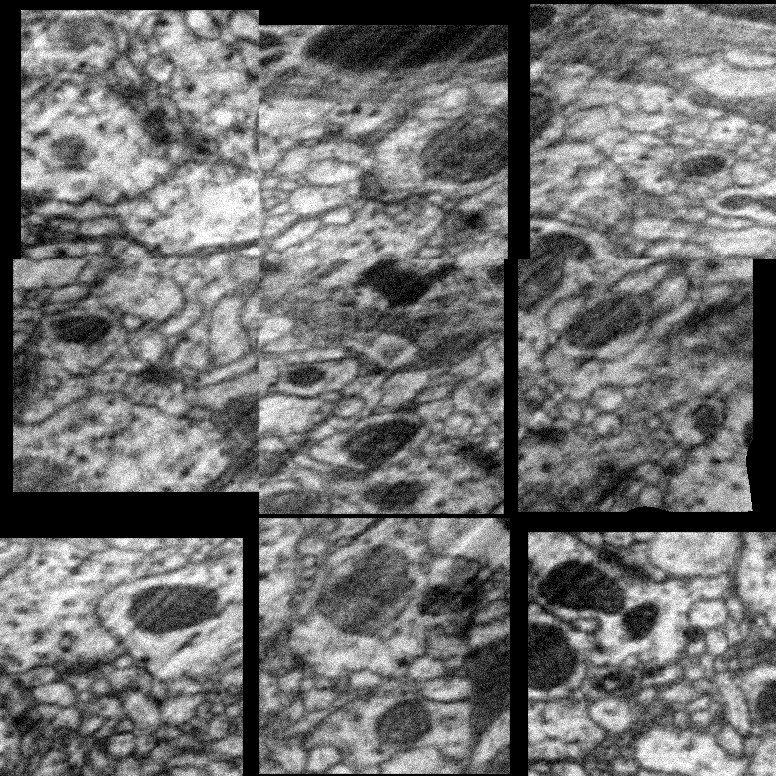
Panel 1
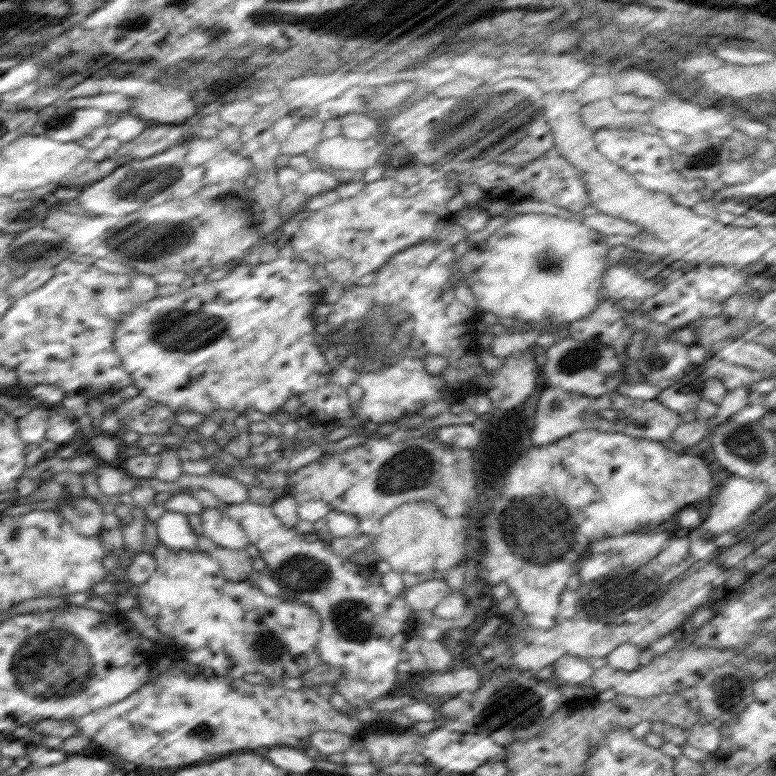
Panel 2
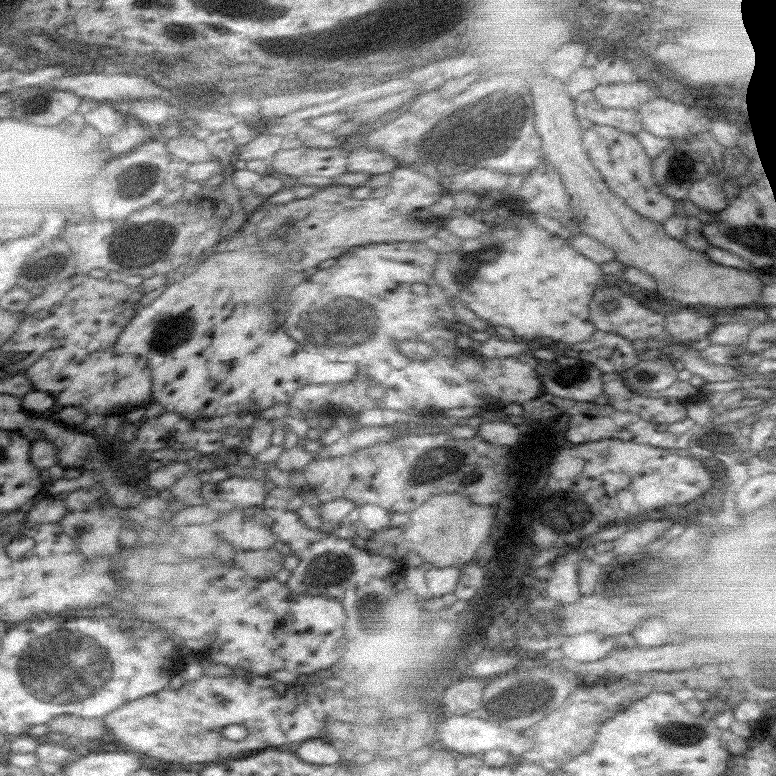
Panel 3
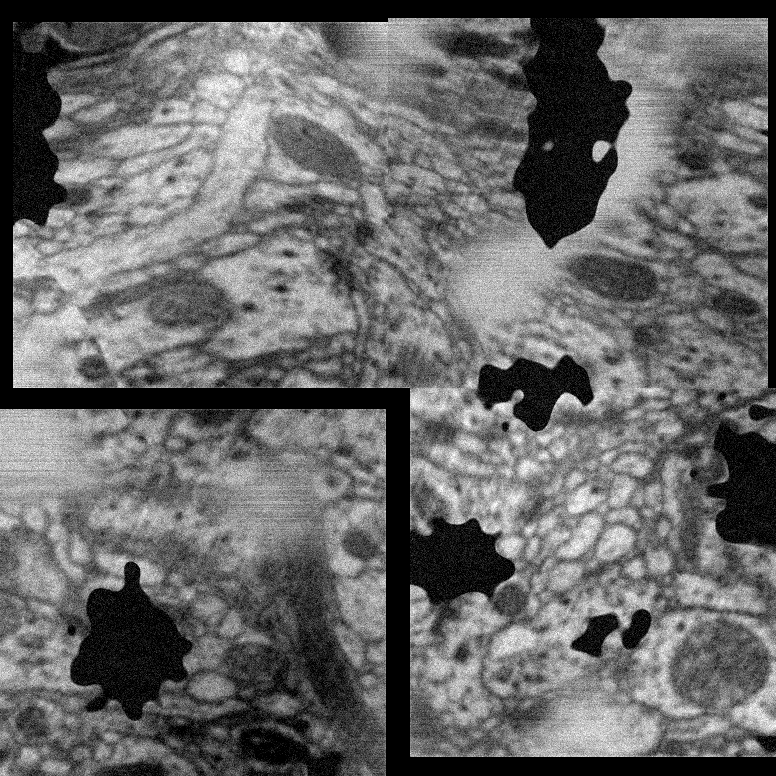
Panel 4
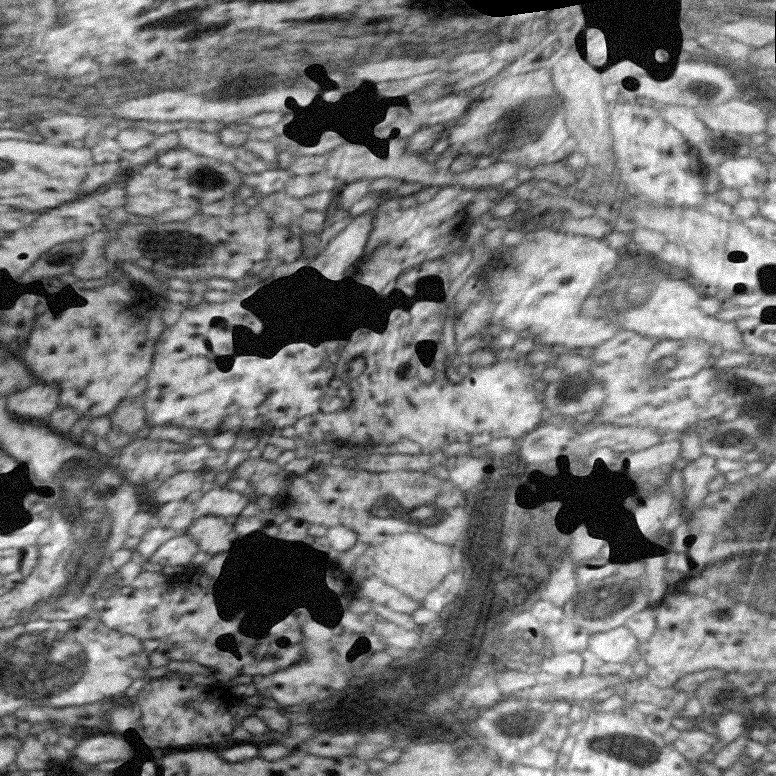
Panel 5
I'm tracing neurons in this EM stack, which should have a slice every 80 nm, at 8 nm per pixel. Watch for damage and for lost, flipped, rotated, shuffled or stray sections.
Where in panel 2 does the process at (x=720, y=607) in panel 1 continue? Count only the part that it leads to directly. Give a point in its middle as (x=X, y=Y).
(x=426, y=596)

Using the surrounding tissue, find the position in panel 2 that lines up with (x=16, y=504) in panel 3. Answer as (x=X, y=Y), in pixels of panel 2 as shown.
(x=8, y=486)

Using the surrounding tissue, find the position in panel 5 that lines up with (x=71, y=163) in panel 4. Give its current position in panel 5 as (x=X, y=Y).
(x=728, y=100)

